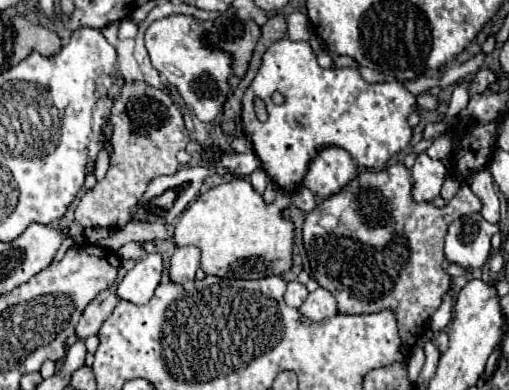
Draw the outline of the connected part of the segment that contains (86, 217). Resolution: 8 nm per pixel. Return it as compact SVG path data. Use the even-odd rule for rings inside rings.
M125 81L119 87L119 95L113 99L109 125L113 129L109 171L101 181L95 183L93 189L83 193L75 207L75 219L83 227L125 227L131 221L129 209L139 203L149 181L157 175L175 173L179 169L177 153L191 141L183 123L183 115L169 93L155 89L145 81ZM127 113L135 113L137 119L131 119Z

